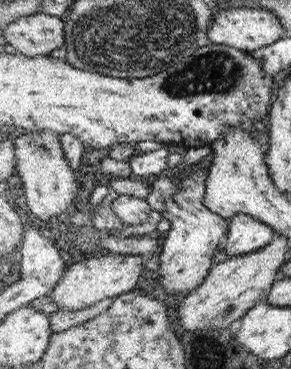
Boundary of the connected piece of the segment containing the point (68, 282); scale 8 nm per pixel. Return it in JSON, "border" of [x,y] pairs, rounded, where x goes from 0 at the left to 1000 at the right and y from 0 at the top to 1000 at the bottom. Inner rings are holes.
{"border":[[[381,688],[241,713],[223,753],[203,764],[196,786],[175,794],[175,821],[203,832],[203,843],[261,846],[333,827],[368,805],[402,805],[467,786],[471,767],[498,734],[498,694],[447,688]]]}

